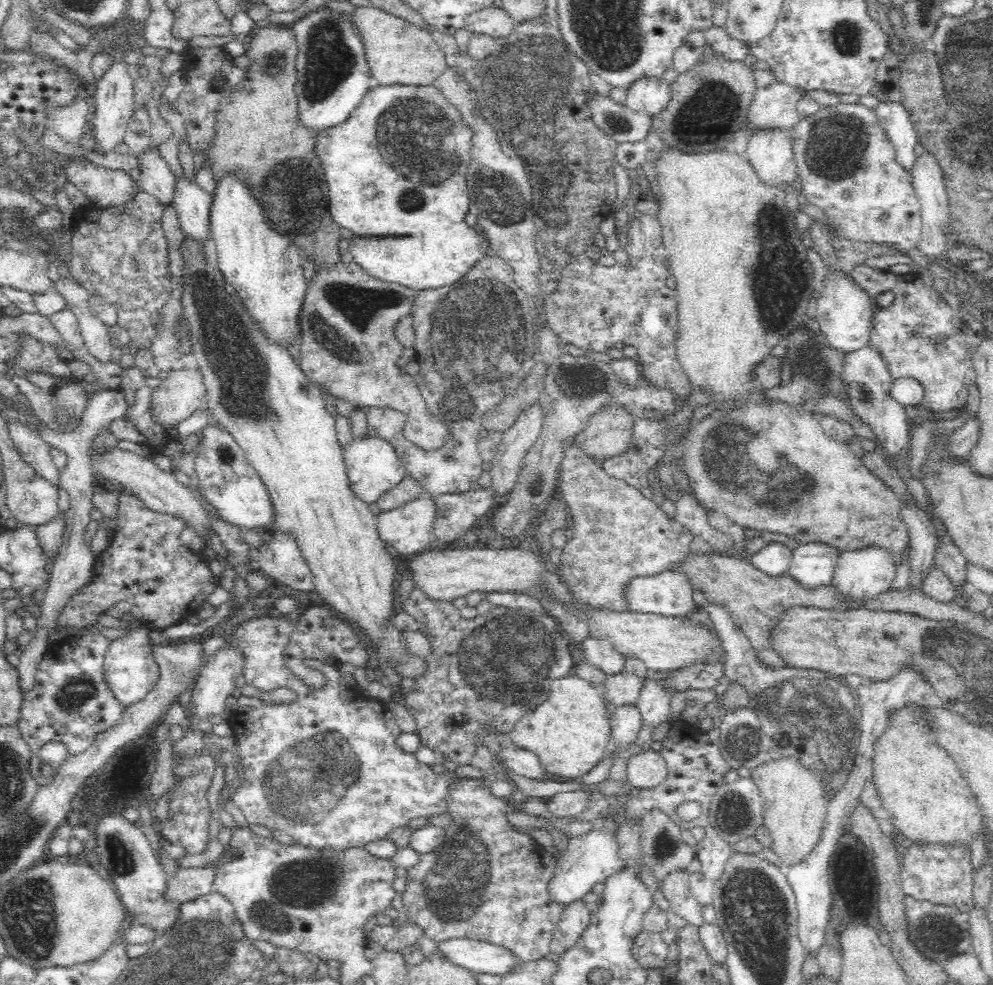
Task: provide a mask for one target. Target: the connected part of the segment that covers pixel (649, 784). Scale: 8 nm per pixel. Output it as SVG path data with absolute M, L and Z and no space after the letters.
M652 749L633 756L626 767L626 779L637 790L648 790L662 784L669 773L662 753Z

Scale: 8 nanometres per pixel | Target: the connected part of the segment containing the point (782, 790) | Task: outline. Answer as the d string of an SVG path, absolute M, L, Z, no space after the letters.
M796 759L770 761L751 772L763 800L763 824L771 837L771 847L783 868L800 864L820 842L827 802L816 775L800 767Z

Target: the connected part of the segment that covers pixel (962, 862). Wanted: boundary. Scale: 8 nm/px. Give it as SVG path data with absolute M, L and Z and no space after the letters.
M931 843L914 845L900 852L901 883L904 894L936 906L952 907L968 914L977 904L973 893L972 851L969 843Z

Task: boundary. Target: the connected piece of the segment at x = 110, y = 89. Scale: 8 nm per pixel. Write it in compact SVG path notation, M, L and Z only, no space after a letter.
M114 63L97 84L97 93L91 98L94 102L94 115L92 120L92 138L94 138L94 152L104 156L115 152L116 146L124 142L124 137L132 115L136 112L133 80L126 70L125 63Z

